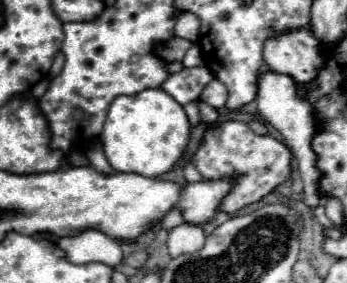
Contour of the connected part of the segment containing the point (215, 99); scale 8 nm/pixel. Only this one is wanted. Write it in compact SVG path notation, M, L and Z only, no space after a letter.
M213 79L213 81L203 89L203 95L201 95L201 99L203 99L207 105L215 107L215 109L225 107L227 97L229 97L227 87L225 87L221 81L217 81L217 79Z

